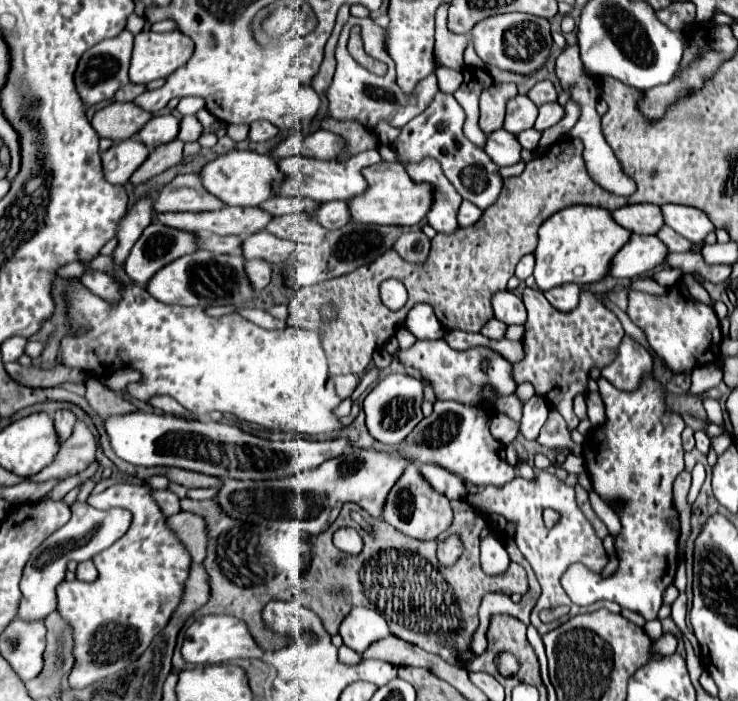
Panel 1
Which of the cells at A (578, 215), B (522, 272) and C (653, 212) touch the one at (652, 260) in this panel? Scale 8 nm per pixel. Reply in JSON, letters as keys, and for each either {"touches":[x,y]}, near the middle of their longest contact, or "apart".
{"A":{"touches":[617,253]},"B":"apart","C":{"touches":[644,234]}}

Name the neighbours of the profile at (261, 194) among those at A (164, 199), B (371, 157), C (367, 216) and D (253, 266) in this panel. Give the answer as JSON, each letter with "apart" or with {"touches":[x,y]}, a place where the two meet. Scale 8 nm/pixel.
{"A":{"touches":[211,192]},"B":{"touches":[285,174]},"C":"apart","D":"apart"}

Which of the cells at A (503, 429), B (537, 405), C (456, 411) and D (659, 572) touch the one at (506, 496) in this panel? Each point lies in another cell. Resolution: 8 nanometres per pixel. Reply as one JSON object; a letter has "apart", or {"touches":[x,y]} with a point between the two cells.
{"A":"apart","B":"apart","C":{"touches":[498,486]},"D":{"touches":[570,598]}}

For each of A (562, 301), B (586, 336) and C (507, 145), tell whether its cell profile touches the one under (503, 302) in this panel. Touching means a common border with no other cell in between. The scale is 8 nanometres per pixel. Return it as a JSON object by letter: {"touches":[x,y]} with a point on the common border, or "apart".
{"A":"apart","B":{"touches":[525,308]},"C":"apart"}

